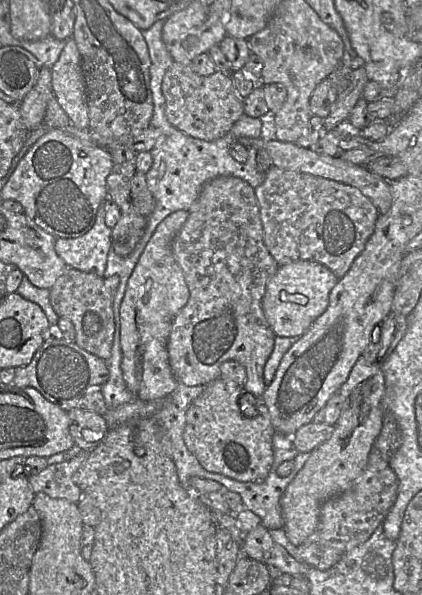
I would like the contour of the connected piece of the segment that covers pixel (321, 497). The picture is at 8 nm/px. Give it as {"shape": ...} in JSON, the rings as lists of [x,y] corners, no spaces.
{"shape":[[[360,356],[338,393],[342,398],[342,407],[332,435],[310,452],[304,466],[280,499],[284,531],[295,546],[303,543],[316,530],[322,504],[351,488],[361,476],[382,428],[385,379],[380,364],[371,364]]]}

